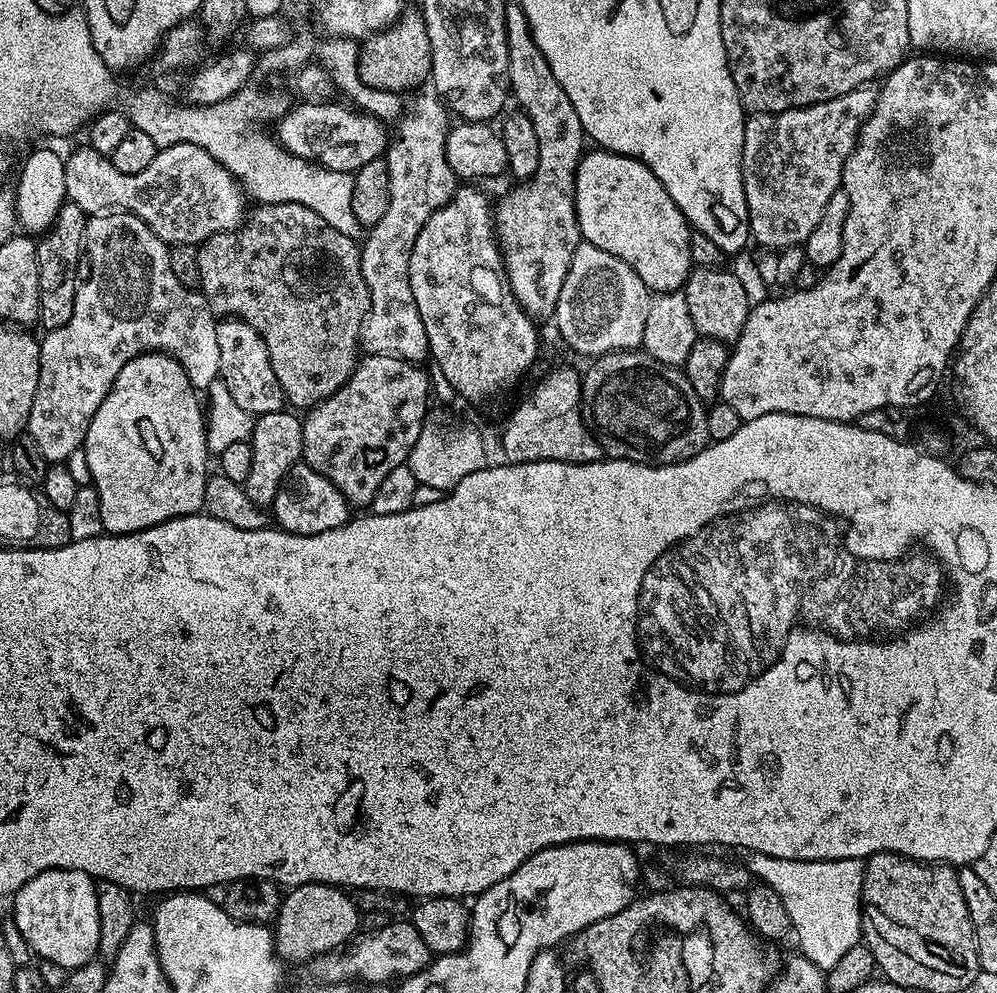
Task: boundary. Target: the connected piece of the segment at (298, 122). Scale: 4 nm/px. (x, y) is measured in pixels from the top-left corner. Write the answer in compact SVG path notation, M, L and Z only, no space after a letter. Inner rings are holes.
M300 102L297 108L289 107L275 125L274 136L291 156L321 164L335 172L354 174L366 166L366 162L374 162L387 153L390 132L384 129L387 128L385 121L336 103Z

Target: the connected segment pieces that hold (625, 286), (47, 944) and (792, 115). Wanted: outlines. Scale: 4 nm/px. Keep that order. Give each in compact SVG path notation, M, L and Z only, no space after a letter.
M582 242L570 258L570 270L566 282L562 282L562 294L558 294L554 325L561 338L587 358L636 350L642 345L642 330L646 330L649 299L648 287L622 258Z
M55 868L30 878L30 882L26 882L26 886L18 889L11 901L13 904L10 920L17 924L18 930L22 932L22 936L33 953L41 961L57 963L58 966L71 970L81 968L97 955L99 950L99 916L96 886L97 881L82 870Z
M875 83L863 84L850 90L850 94L842 94L838 98L830 98L826 102L818 102L805 108L795 108L785 112L758 112L745 119L744 141L742 142L742 182L744 183L746 206L748 207L748 230L755 243L757 240L764 248L779 250L801 247L806 242L806 238L810 238L814 226L818 226L818 221L822 218L822 210L826 210L826 202L830 202L830 194L841 191L840 179L844 173L846 158L850 158L850 154L856 149L856 139L860 137L860 127L868 121L868 115L872 113L876 105L877 91Z

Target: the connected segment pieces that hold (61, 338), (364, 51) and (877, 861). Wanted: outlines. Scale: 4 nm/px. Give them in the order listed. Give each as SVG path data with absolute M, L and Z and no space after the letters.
M108 210L103 214L89 215L84 231L86 275L79 281L76 290L74 314L70 314L70 322L66 322L66 326L58 326L58 330L53 332L45 331L40 340L38 390L34 390L34 406L30 406L30 418L26 432L32 437L38 450L42 450L42 458L46 458L50 462L66 462L70 458L70 454L83 449L86 430L90 426L90 418L94 418L98 406L102 406L102 398L106 398L106 394L110 394L110 386L114 386L114 378L118 378L118 374L122 371L122 366L126 366L126 362L138 358L143 352L165 352L168 356L173 356L182 366L182 370L186 370L186 378L190 378L190 382L198 390L207 390L214 381L220 379L220 355L218 354L218 334L216 333L218 320L210 310L204 293L187 288L174 278L174 273L171 270L169 245L164 244L162 238L158 238L158 234L154 234L154 230L150 230L150 226L146 226L146 222L142 218L138 218L130 210L120 211Z
M409 11L393 27L367 37L359 45L360 76L366 87L404 94L407 88L419 89L419 84L431 77L430 38L426 34L423 11L415 11Z
M879 852L869 856L864 866L860 907L862 916L871 918L872 924L884 932L884 940L888 940L888 944L896 944L896 948L904 948L912 960L924 960L928 968L940 968L940 972L948 972L948 976L981 975L970 910L966 910L966 898L962 898L958 871L953 865L926 864L901 858L895 852Z

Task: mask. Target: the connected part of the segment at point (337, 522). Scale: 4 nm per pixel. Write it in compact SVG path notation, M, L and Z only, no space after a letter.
M301 462L290 466L290 470L282 478L282 486L278 486L278 494L270 506L270 512L283 531L309 536L322 534L322 530L334 530L345 524L350 518L350 505L338 486L330 482L330 478L322 478L318 470Z

